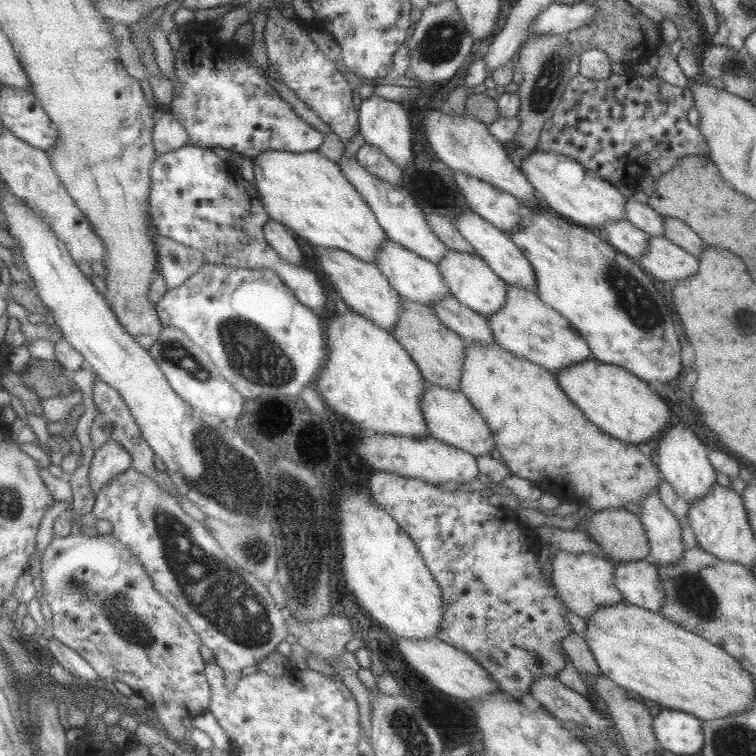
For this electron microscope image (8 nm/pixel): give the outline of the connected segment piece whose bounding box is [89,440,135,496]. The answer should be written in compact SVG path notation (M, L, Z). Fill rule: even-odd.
M110 440L95 452L90 468L90 486L96 496L116 477L135 466L134 455L118 440Z

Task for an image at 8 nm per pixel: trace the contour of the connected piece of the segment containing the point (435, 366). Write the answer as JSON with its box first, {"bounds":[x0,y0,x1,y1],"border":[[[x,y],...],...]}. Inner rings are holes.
{"bounds":[392,296,467,391],"border":[[[406,296],[403,299],[403,315],[392,333],[396,335],[398,340],[402,341],[408,352],[412,353],[428,381],[432,381],[432,384],[438,384],[442,388],[460,391],[467,343],[438,319],[431,306]]]}

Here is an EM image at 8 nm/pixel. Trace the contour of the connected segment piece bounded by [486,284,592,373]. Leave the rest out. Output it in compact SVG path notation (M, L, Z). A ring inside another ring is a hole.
M508 284L504 306L498 312L486 316L486 319L492 327L495 342L504 350L526 358L553 373L592 357L586 339L568 322L568 319L546 304L536 291Z

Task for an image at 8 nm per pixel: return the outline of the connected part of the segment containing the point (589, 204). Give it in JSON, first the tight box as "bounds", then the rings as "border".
{"bounds":[521,150,626,226],"border":[[[534,150],[521,162],[521,170],[538,192],[542,208],[556,210],[580,226],[602,226],[610,220],[626,220],[626,200],[624,194],[600,177],[596,172],[588,171],[577,160],[552,152]]]}

